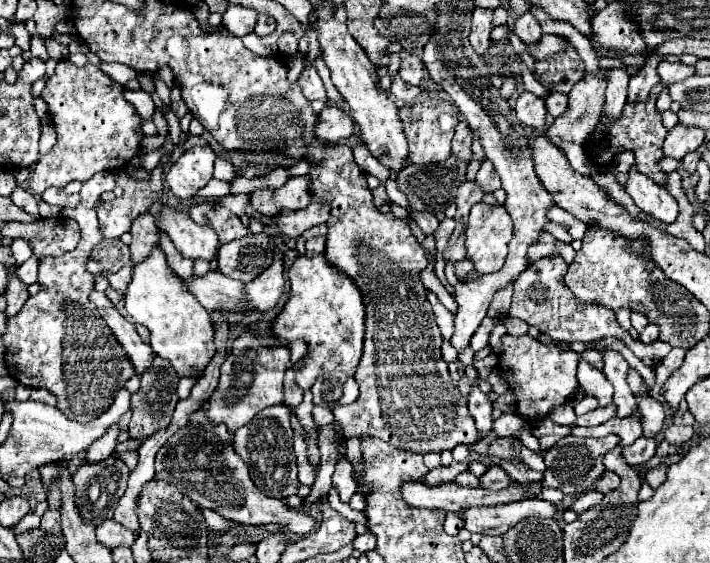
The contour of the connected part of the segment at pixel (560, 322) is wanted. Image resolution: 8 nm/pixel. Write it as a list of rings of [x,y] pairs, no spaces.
[[[542,258],[536,260],[524,270],[518,280],[514,282],[514,296],[512,296],[512,306],[508,310],[508,316],[516,316],[526,320],[532,326],[538,326],[540,332],[552,336],[552,340],[564,340],[564,342],[589,343],[590,340],[614,336],[622,340],[646,366],[656,366],[670,350],[672,346],[668,342],[662,344],[642,344],[640,340],[634,340],[628,332],[624,332],[612,310],[598,306],[598,304],[584,304],[574,298],[570,288],[564,284],[564,274],[566,274],[566,262],[562,258]]]

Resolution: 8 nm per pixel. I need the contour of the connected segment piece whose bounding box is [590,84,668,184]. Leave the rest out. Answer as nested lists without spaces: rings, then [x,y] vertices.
[[[656,84],[650,92],[650,100],[646,104],[626,104],[624,106],[624,112],[622,112],[622,118],[616,120],[612,126],[604,128],[604,134],[600,136],[598,144],[608,144],[608,146],[592,146],[590,148],[590,154],[596,158],[598,164],[610,164],[610,160],[622,152],[622,150],[632,150],[634,156],[636,156],[636,168],[650,176],[654,182],[658,184],[664,184],[666,182],[666,176],[664,172],[660,170],[658,166],[658,160],[664,156],[662,154],[662,142],[666,138],[666,128],[662,126],[662,120],[660,120],[660,114],[656,112],[656,98],[658,94],[664,90],[662,84]]]

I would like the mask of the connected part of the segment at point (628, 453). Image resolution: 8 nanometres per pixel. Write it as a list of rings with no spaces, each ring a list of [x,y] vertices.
[[[640,436],[632,446],[624,446],[622,458],[630,464],[630,466],[640,466],[644,462],[648,462],[656,452],[656,442],[652,438],[644,438]]]

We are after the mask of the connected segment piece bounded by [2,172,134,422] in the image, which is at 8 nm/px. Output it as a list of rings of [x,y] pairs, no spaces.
[[[100,172],[84,186],[86,194],[80,204],[62,210],[64,216],[70,216],[80,224],[80,244],[64,256],[40,260],[40,292],[30,296],[16,316],[6,320],[6,332],[2,334],[10,376],[24,386],[50,390],[58,400],[56,406],[76,422],[90,422],[106,412],[118,390],[134,376],[134,366],[128,362],[124,348],[116,342],[116,336],[88,300],[94,290],[94,276],[86,270],[86,260],[90,250],[104,238],[98,228],[94,204],[100,200],[102,192],[114,190],[116,184],[112,172]]]

